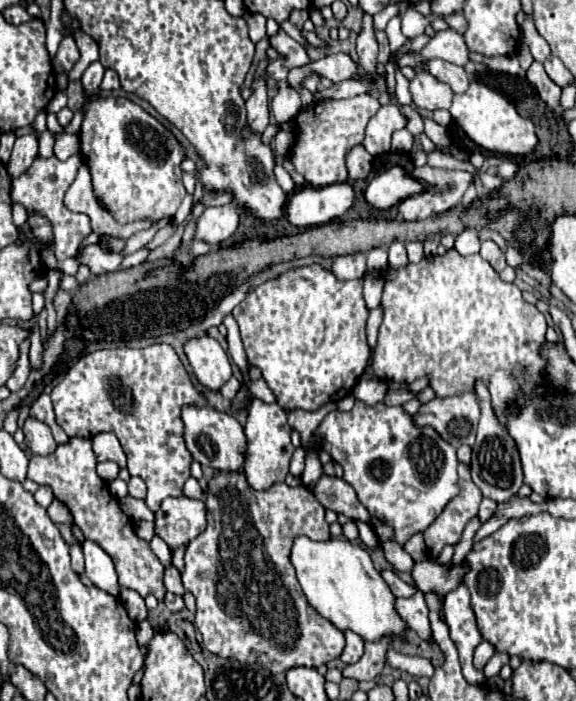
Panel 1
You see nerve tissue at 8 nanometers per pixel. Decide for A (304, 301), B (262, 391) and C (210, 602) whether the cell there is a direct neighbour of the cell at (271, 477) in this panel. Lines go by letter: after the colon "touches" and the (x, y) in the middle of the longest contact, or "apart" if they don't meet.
A: touches (281, 407)
B: touches (264, 401)
C: touches (256, 489)

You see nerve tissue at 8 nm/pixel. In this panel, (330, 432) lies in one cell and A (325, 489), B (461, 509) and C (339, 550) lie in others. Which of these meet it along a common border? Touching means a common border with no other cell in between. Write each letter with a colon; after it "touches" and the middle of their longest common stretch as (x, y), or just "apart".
A: touches (357, 496)
B: touches (448, 501)
C: apart

